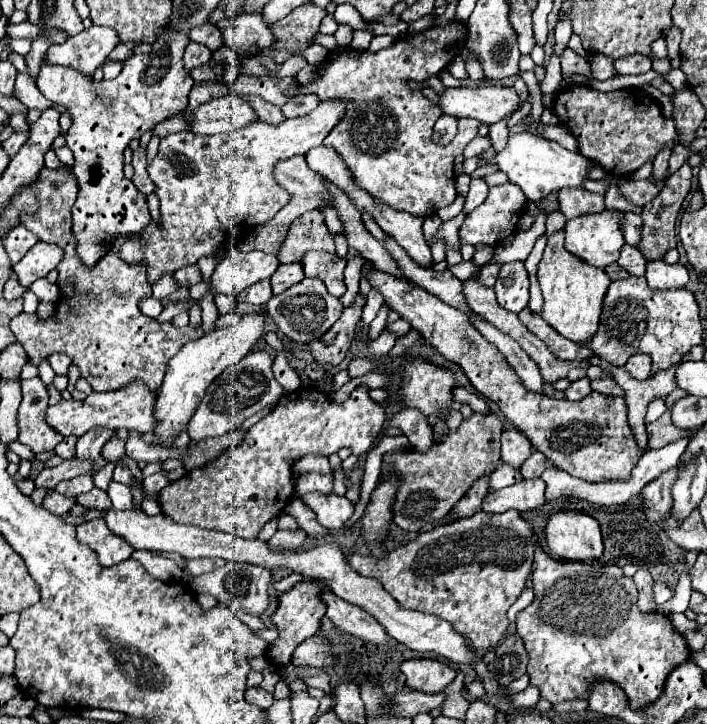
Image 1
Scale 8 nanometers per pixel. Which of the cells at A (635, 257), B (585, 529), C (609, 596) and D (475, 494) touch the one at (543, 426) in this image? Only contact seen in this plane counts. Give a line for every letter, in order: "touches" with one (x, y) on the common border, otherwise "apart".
A: apart
B: apart
C: apart
D: apart

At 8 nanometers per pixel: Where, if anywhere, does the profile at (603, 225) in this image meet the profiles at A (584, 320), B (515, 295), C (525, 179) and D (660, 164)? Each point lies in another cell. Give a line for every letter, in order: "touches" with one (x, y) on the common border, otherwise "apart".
A: touches (577, 255)
B: apart
C: apart
D: apart

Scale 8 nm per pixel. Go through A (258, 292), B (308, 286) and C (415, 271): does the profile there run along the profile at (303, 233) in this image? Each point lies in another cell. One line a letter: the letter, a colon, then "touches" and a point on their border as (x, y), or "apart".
A: apart
B: apart
C: apart

